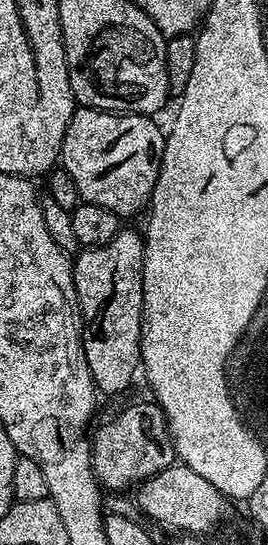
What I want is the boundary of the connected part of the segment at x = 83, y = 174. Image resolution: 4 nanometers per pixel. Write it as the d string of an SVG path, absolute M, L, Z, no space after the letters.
M76 108L65 131L61 168L73 175L80 202L88 201L97 207L105 207L105 211L120 215L139 213L142 209L144 212L150 206L153 187L157 183L157 175L163 162L165 140L164 130L159 130L151 121L154 120L142 113L108 113L105 109Z

